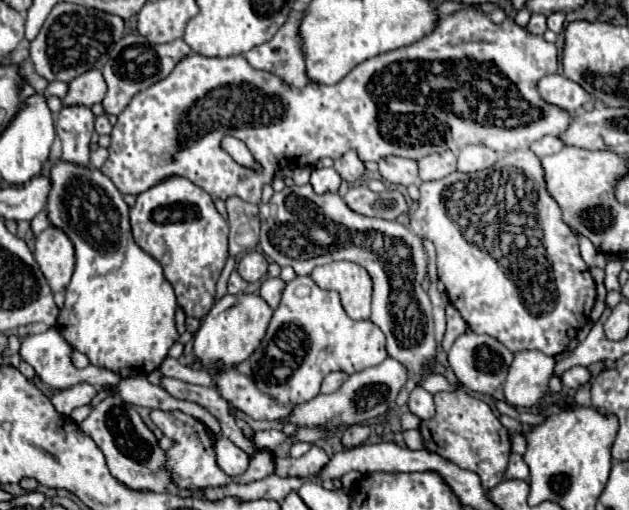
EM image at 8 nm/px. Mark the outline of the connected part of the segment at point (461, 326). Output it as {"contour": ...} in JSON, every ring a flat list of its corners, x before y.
{"contour":[[452,304,446,308,446,320,448,320,448,326,446,326,446,334,444,334,444,340,442,340,442,348,448,352,448,346,452,346,452,342,460,334,464,334,466,322,464,322,464,318,460,316,460,312]]}

